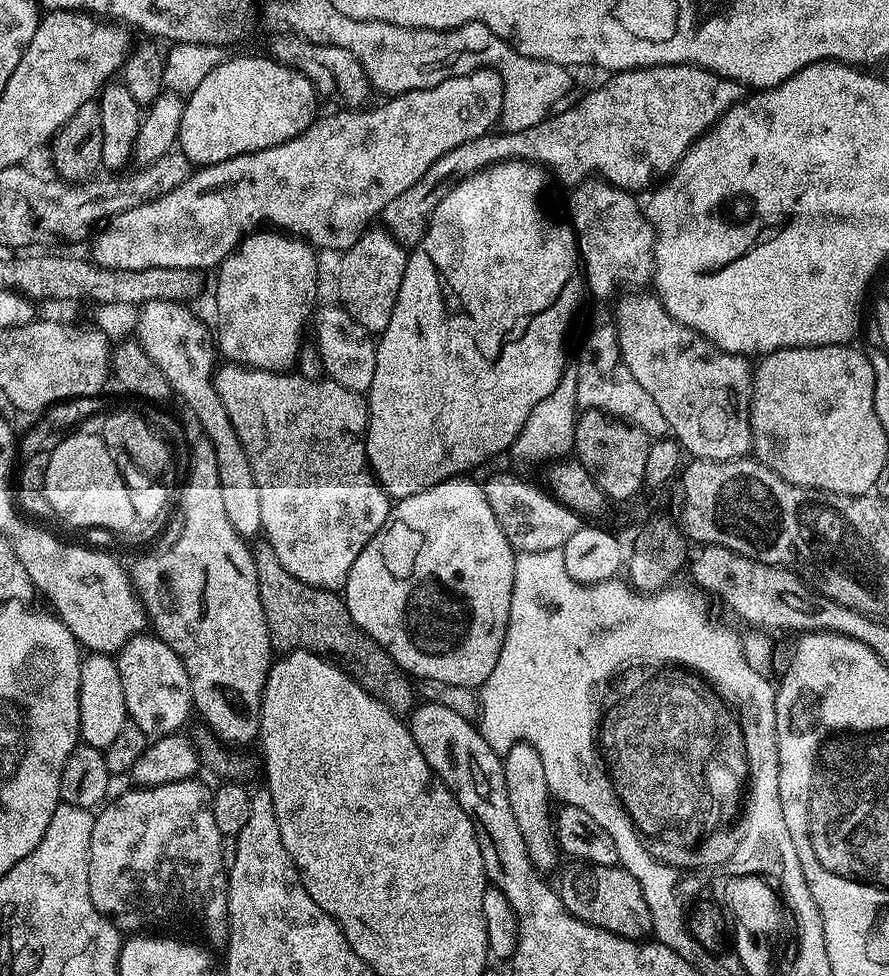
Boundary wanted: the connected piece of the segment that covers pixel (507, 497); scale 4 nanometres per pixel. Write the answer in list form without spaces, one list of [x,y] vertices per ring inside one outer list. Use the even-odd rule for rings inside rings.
[[[496,472],[482,484],[486,494],[486,502],[490,502],[490,510],[498,518],[498,526],[502,526],[502,534],[510,542],[517,553],[541,552],[554,550],[554,506],[560,505],[556,497],[543,487],[531,484],[520,476],[511,476],[508,472]]]

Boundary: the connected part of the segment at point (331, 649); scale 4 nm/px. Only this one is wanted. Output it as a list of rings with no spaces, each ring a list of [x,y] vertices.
[[[267,542],[255,545],[252,557],[258,574],[258,598],[262,598],[262,610],[266,614],[273,649],[312,652],[339,662],[352,679],[382,701],[395,716],[407,717],[418,703],[413,681],[389,658],[382,646],[361,632],[354,618],[350,618],[350,610],[343,599],[336,592],[315,588],[291,576],[278,562]]]

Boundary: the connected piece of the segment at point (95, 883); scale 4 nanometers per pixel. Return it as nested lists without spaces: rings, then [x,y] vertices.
[[[193,778],[190,780],[183,780],[182,782],[170,782],[169,784],[163,784],[162,786],[154,786],[153,788],[146,788],[143,786],[129,787],[129,792],[124,792],[116,801],[113,799],[111,802],[105,803],[103,807],[95,813],[96,821],[94,822],[94,834],[90,834],[90,854],[88,855],[88,873],[90,874],[90,902],[94,902],[96,909],[102,913],[103,916],[107,916],[121,933],[124,934],[140,934],[145,930],[152,930],[155,924],[160,924],[163,920],[172,920],[175,916],[183,914],[187,908],[192,908],[192,916],[196,920],[204,920],[204,928],[208,931],[208,936],[212,940],[223,941],[228,935],[228,868],[226,867],[226,848],[224,852],[224,844],[226,844],[225,837],[221,836],[218,826],[214,826],[214,814],[212,813],[212,792],[210,788],[207,788],[204,784],[199,784],[199,779]]]

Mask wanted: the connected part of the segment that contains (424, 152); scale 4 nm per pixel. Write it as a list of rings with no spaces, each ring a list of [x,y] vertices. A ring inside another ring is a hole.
[[[480,68],[470,74],[452,76],[449,80],[444,80],[433,88],[401,92],[385,100],[388,101],[385,104],[378,105],[377,108],[368,106],[363,110],[339,110],[340,112],[334,113],[333,116],[321,115],[313,120],[311,126],[305,132],[290,138],[286,142],[275,144],[266,150],[247,152],[241,156],[230,158],[226,162],[205,164],[197,167],[192,175],[188,177],[188,180],[182,182],[182,186],[178,186],[174,190],[170,190],[166,194],[146,202],[142,206],[134,206],[130,210],[117,212],[115,216],[108,217],[106,223],[99,229],[101,232],[98,233],[99,231],[97,231],[91,237],[91,259],[99,264],[100,267],[109,268],[110,270],[146,270],[154,266],[194,268],[197,270],[205,270],[204,268],[215,269],[230,253],[236,251],[242,239],[242,233],[245,231],[243,228],[256,216],[256,204],[258,207],[264,208],[265,214],[276,223],[273,225],[277,229],[283,230],[285,233],[297,238],[307,240],[317,250],[325,248],[328,252],[343,254],[350,246],[354,246],[354,242],[358,242],[358,238],[362,238],[364,232],[368,231],[370,225],[375,221],[372,219],[375,216],[377,219],[383,213],[384,207],[389,202],[394,202],[394,198],[398,198],[398,194],[403,194],[405,190],[410,190],[410,186],[414,186],[414,182],[418,182],[418,178],[422,178],[422,174],[426,174],[426,170],[430,170],[430,166],[434,166],[434,162],[438,162],[438,158],[442,158],[442,154],[454,150],[454,146],[462,146],[462,142],[470,142],[479,136],[487,136],[493,131],[494,125],[500,118],[502,102],[504,101],[504,87],[502,86],[502,78],[497,72],[493,72],[491,68]]]

